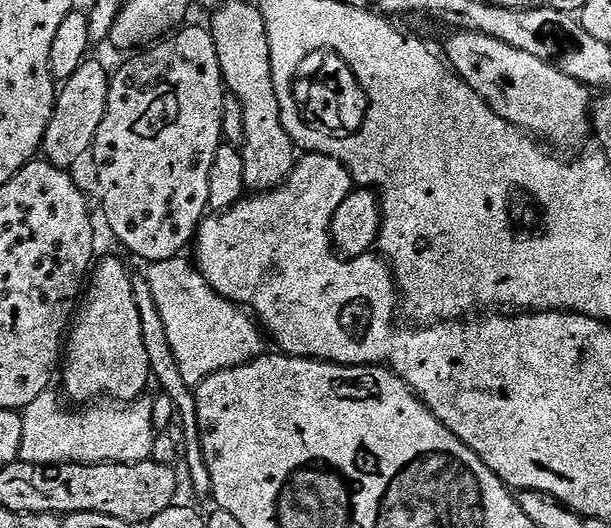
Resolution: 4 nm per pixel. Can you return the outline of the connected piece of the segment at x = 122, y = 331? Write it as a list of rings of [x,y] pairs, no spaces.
[[[107,256],[101,260],[90,273],[81,311],[74,321],[73,331],[66,337],[61,380],[63,376],[68,396],[80,404],[98,401],[95,399],[102,392],[108,392],[115,402],[134,402],[146,393],[143,391],[147,383],[150,385],[153,380],[133,296],[135,280],[117,257]]]

